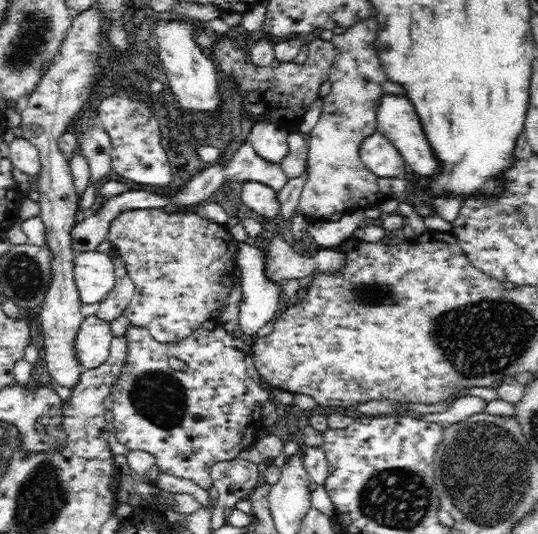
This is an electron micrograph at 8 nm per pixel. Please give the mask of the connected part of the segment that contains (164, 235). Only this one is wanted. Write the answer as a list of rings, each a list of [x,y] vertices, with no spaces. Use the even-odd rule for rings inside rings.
[[[166,208],[127,210],[114,218],[107,240],[121,255],[135,287],[132,301],[124,314],[132,326],[148,329],[154,340],[165,344],[179,344],[201,323],[212,318],[214,310],[227,306],[229,281],[236,269],[239,242],[225,226],[215,224],[198,213],[184,213]]]

